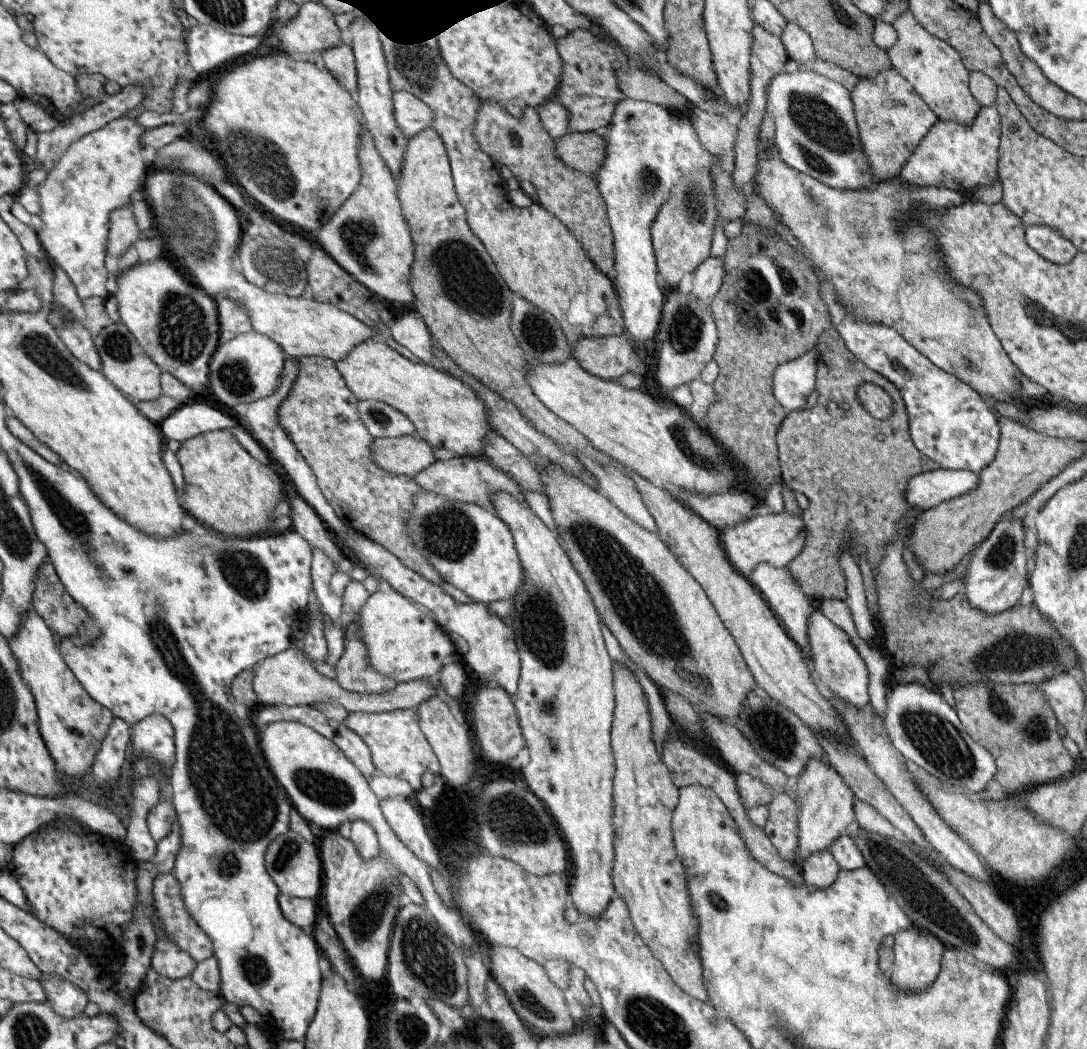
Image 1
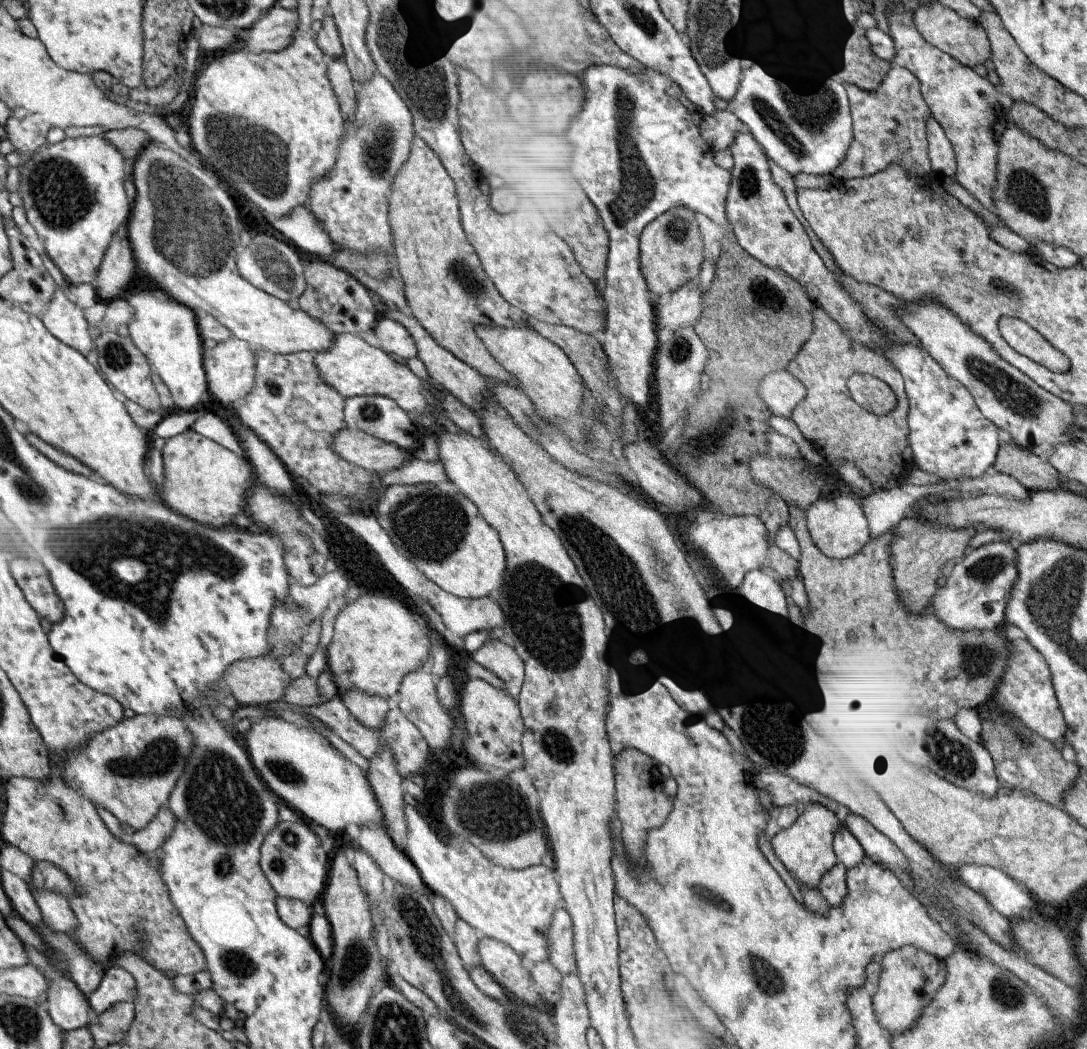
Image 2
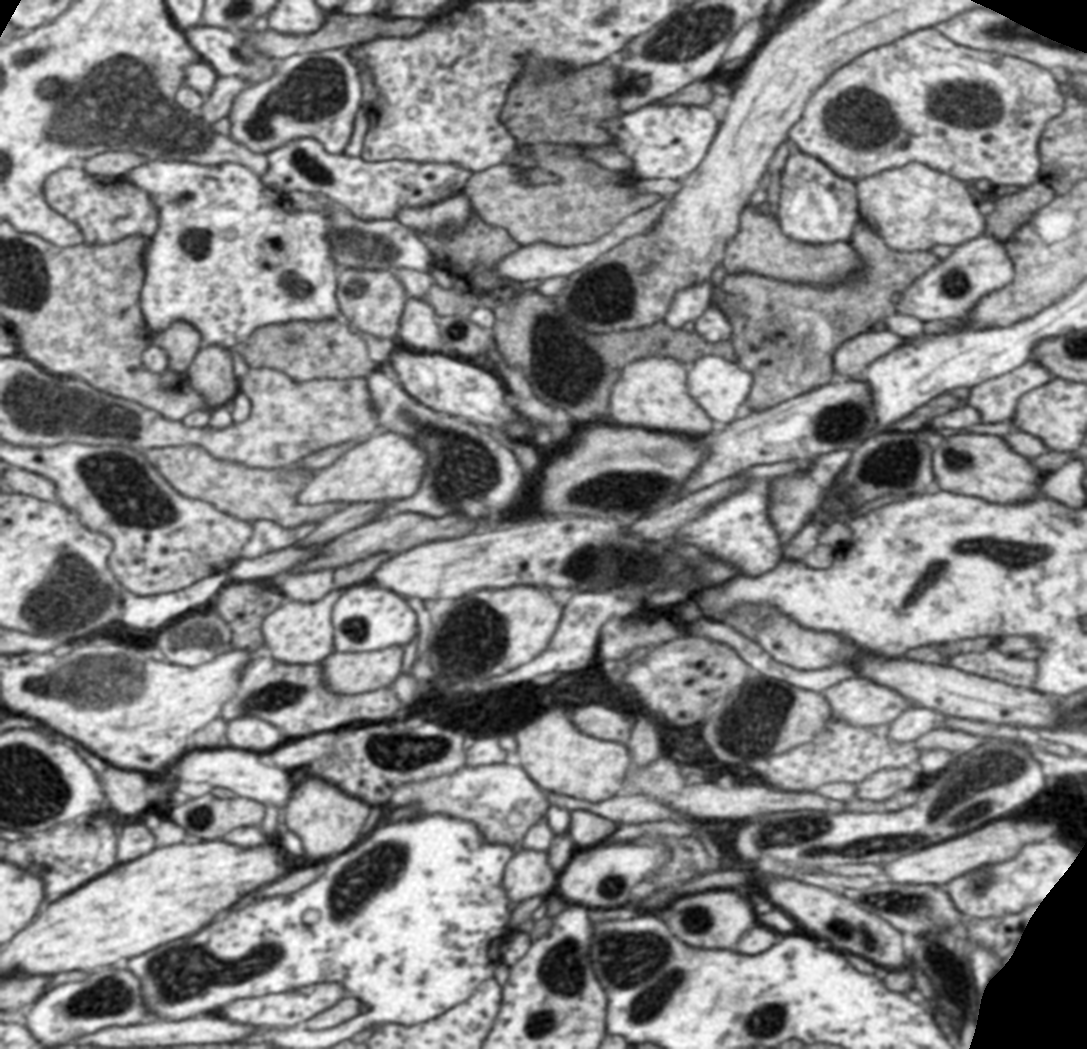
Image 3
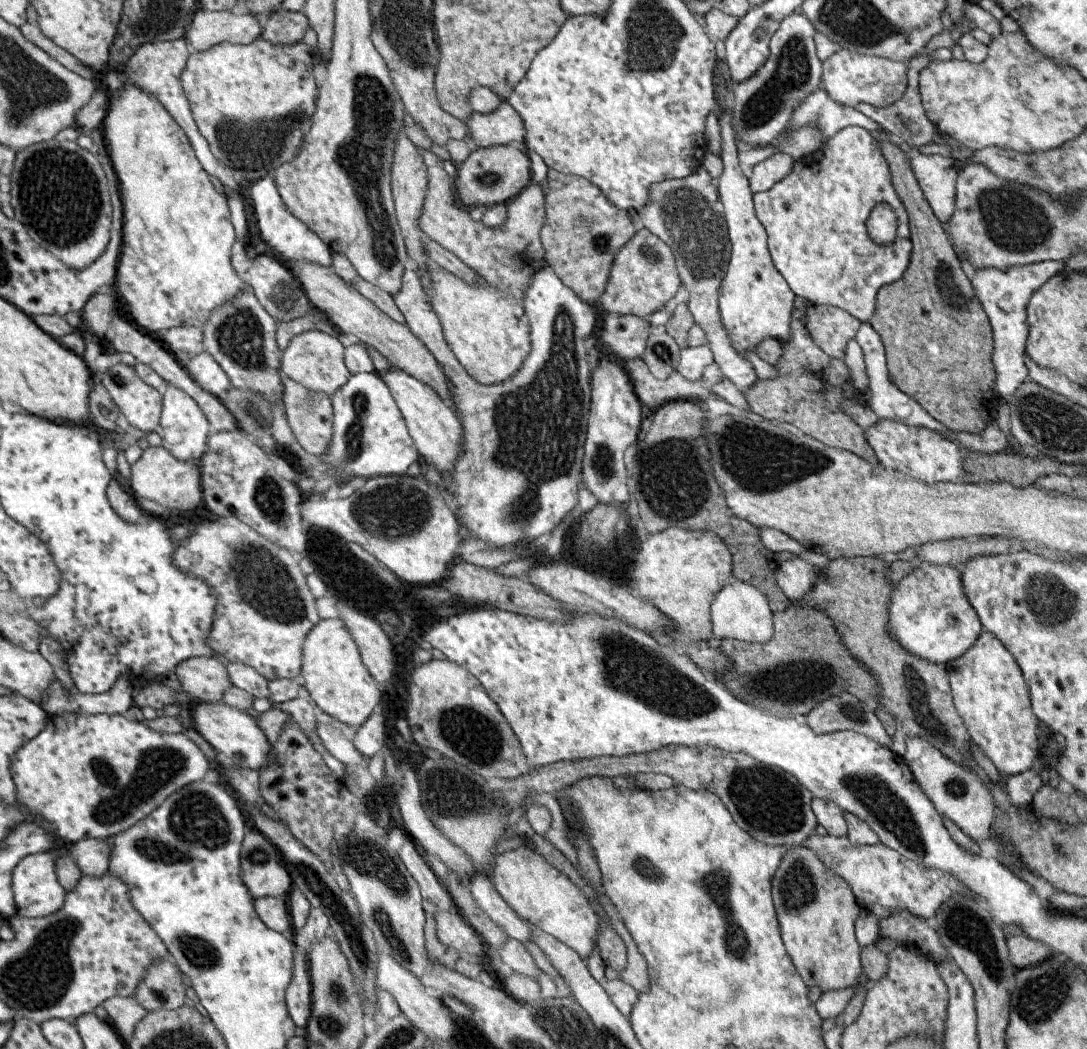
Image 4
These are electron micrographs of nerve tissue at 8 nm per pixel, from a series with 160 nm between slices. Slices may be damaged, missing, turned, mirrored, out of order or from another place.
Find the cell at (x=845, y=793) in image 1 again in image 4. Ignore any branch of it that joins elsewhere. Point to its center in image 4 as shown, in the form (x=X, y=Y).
(x=815, y=911)

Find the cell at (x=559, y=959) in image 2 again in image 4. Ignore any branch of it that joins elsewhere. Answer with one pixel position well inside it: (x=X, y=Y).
(x=484, y=895)

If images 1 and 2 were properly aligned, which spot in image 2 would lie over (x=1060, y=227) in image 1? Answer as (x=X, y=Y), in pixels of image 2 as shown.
(x=1060, y=227)

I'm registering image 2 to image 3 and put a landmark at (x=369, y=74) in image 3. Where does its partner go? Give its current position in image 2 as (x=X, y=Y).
(x=852, y=152)

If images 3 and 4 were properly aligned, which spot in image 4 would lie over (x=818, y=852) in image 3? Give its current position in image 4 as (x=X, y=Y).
(x=391, y=924)

